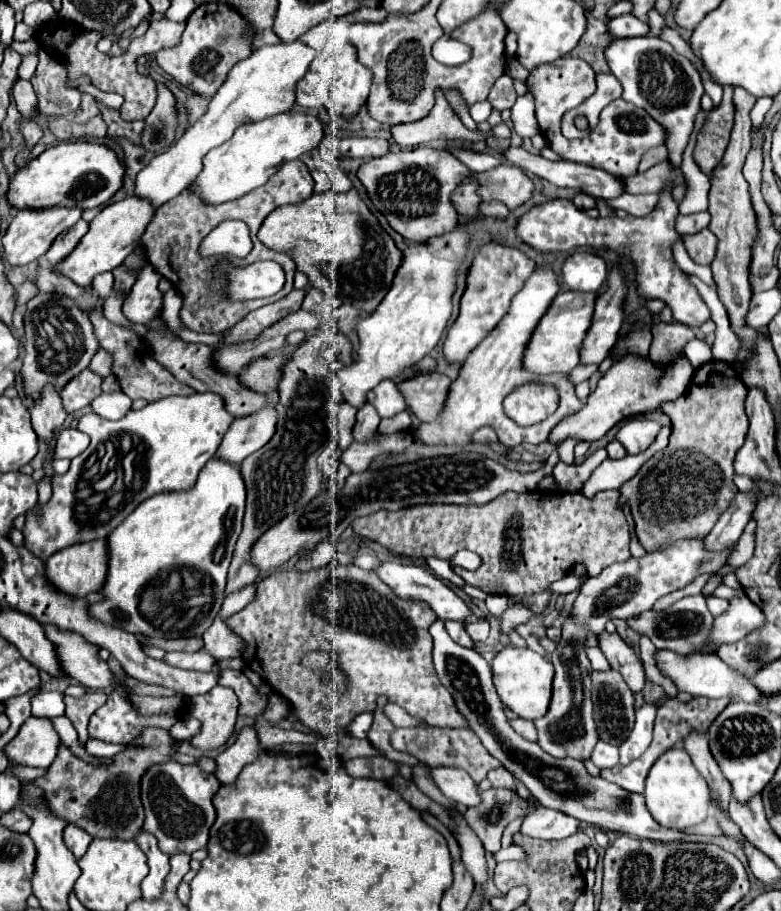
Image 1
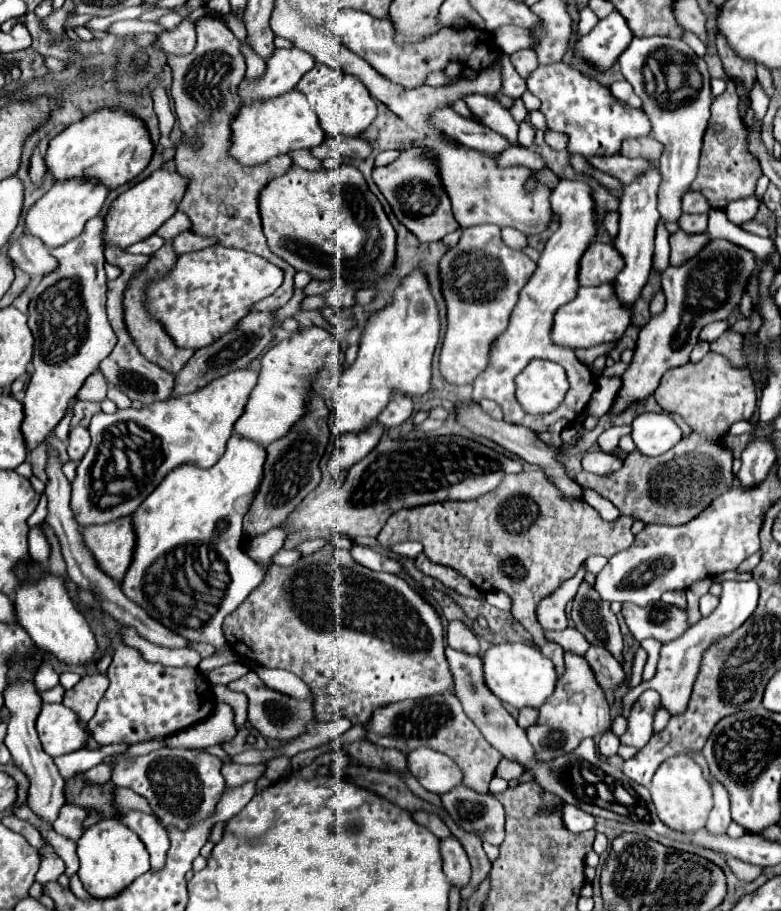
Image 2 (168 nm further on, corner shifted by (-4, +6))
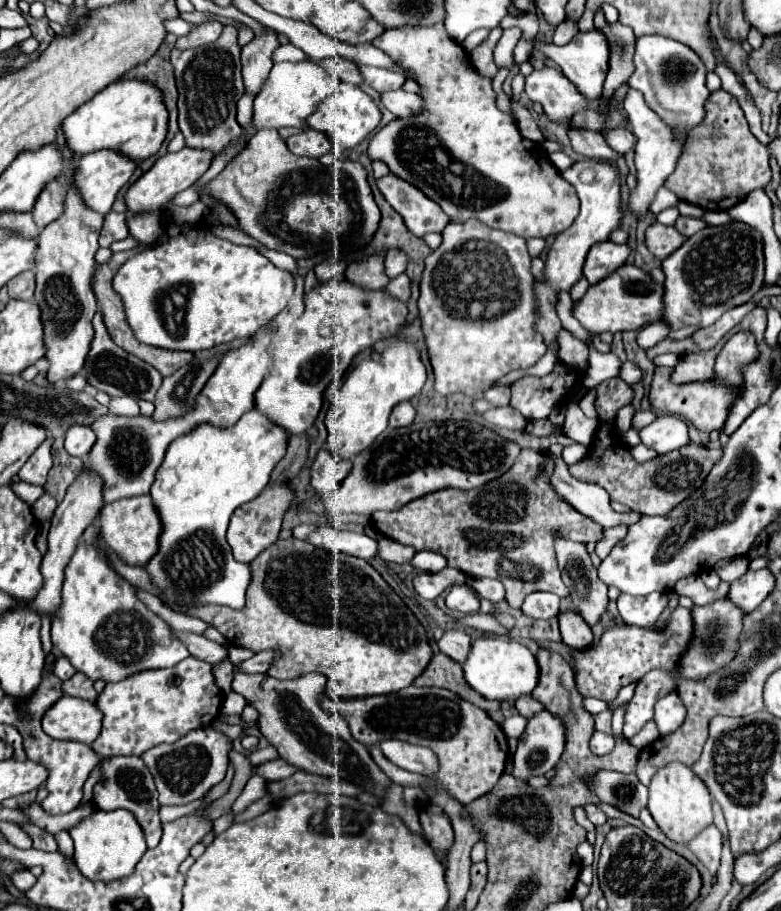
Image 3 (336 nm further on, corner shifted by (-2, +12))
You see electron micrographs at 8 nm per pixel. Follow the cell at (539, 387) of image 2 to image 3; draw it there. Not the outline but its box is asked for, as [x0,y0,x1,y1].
[418,219,546,397]

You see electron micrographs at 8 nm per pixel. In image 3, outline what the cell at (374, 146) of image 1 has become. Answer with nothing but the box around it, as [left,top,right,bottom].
[286,129,332,159]

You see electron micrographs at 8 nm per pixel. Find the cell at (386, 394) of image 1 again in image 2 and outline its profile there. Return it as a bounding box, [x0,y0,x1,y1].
[378,395,414,429]

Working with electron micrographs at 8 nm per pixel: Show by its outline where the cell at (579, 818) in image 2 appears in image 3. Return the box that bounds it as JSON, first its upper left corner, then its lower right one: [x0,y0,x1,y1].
[584,805,606,825]

